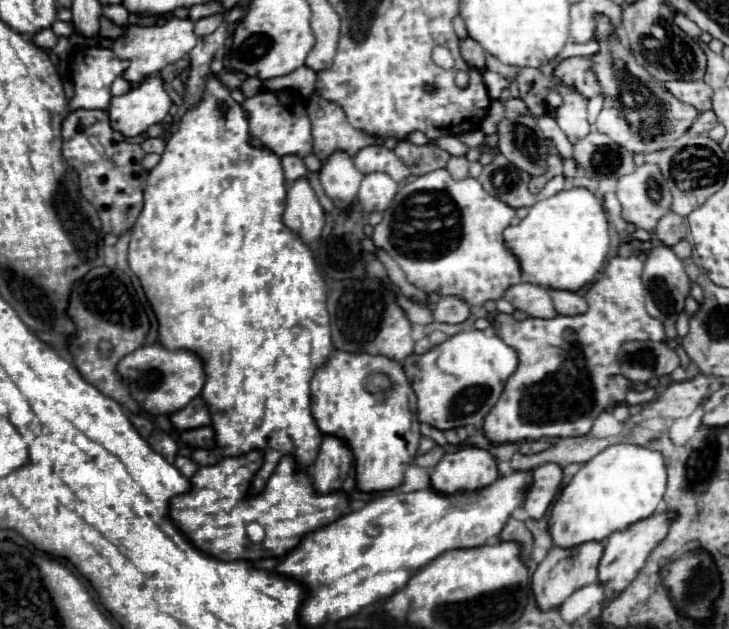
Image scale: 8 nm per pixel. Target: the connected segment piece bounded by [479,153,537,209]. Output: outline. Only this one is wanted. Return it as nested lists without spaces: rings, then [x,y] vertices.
[[[497,153],[495,159],[485,165],[483,173],[479,175],[479,183],[483,185],[483,189],[513,209],[531,207],[537,201],[535,195],[531,195],[527,189],[529,179],[531,177],[525,171],[517,169],[501,153]]]

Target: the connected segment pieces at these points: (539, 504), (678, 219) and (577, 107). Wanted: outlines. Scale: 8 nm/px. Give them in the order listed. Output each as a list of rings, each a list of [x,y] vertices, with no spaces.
[[[543,463],[539,467],[533,467],[531,475],[533,475],[533,483],[525,493],[523,509],[529,513],[531,519],[541,519],[559,489],[563,471],[555,463]]]
[[[673,211],[667,213],[667,215],[659,221],[659,225],[657,225],[657,229],[655,229],[657,239],[659,239],[661,243],[665,243],[667,247],[673,247],[677,241],[681,241],[681,239],[685,237],[685,233],[687,233],[685,219],[683,219],[681,215],[673,213]]]
[[[561,87],[559,93],[563,97],[563,105],[557,109],[557,123],[567,139],[577,143],[577,139],[583,139],[591,131],[587,123],[587,99],[565,87]]]

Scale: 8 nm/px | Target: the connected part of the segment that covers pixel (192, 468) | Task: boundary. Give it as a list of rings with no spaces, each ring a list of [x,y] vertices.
[[[177,456],[174,465],[186,478],[191,478],[198,470],[198,465],[189,457]]]

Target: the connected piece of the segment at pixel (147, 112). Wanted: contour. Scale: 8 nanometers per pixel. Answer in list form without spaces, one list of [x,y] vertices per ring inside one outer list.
[[[159,75],[145,79],[137,89],[121,97],[113,97],[107,109],[111,125],[125,137],[145,133],[151,125],[161,123],[169,113],[173,101]]]

